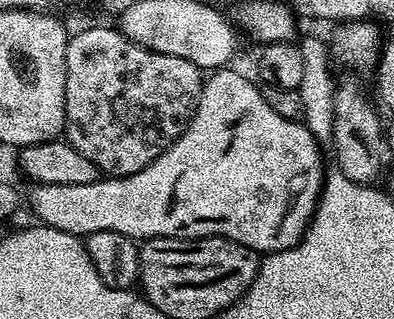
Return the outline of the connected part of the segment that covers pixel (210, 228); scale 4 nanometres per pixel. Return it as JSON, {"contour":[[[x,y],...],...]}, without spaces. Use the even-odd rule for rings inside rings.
{"contour":[[[225,67],[215,70],[205,80],[200,98],[196,104],[194,115],[188,121],[188,126],[182,131],[180,138],[170,146],[164,149],[158,159],[154,159],[142,171],[134,171],[125,177],[109,176],[107,179],[101,179],[94,183],[43,183],[33,184],[32,194],[27,194],[26,201],[32,204],[32,209],[37,213],[39,220],[45,225],[54,227],[58,231],[66,231],[77,235],[87,235],[94,231],[118,231],[122,235],[133,239],[147,239],[149,237],[225,237],[234,243],[242,243],[250,247],[258,255],[267,255],[277,253],[283,249],[289,249],[300,243],[300,238],[308,230],[308,224],[312,218],[312,213],[316,209],[316,201],[320,198],[320,188],[324,186],[326,168],[324,161],[320,158],[321,142],[316,140],[313,133],[308,130],[307,124],[303,120],[291,121],[282,119],[278,111],[273,111],[270,103],[262,99],[260,94],[260,85],[255,80],[251,81],[248,77],[243,77],[240,73],[235,73],[232,67]]]}

